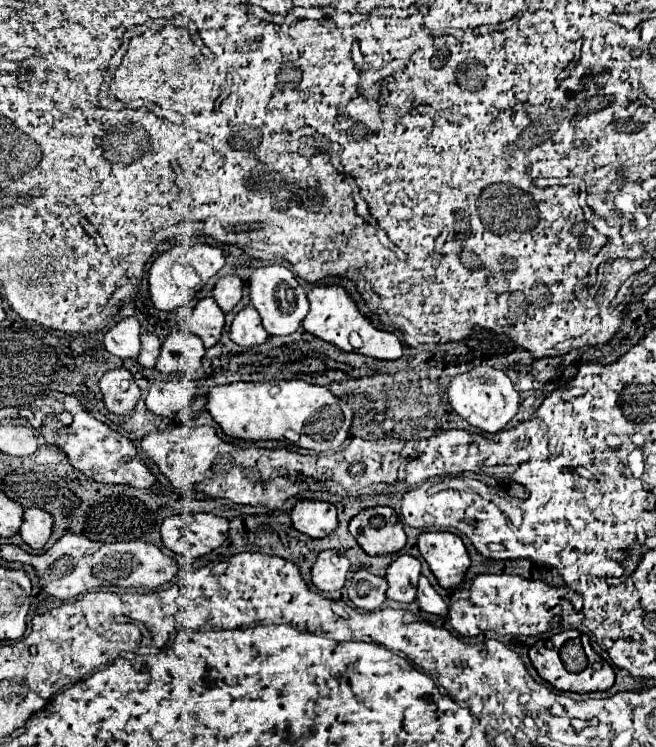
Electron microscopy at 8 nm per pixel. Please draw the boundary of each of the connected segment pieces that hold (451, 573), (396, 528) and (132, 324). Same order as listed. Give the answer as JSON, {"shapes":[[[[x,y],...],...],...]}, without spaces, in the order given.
{"shapes":[[[[422,532],[418,550],[444,588],[456,588],[470,566],[464,542],[452,532]]],[[[374,506],[360,510],[350,522],[348,532],[366,554],[392,554],[406,544],[406,534],[394,508]]],[[[124,318],[104,332],[104,346],[110,354],[120,358],[138,358],[140,352],[140,322]]]]}

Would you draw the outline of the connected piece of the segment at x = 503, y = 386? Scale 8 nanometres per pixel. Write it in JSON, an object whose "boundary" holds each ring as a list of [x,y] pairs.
{"boundary":[[[474,366],[464,374],[456,374],[450,378],[446,388],[446,396],[450,406],[472,426],[480,428],[482,432],[500,432],[518,412],[520,396],[504,370],[496,370],[492,366]]]}

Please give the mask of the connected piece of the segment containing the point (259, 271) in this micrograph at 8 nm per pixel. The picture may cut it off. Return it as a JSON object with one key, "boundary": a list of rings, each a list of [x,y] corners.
{"boundary":[[[268,264],[254,268],[248,280],[250,302],[262,316],[262,326],[268,334],[292,334],[304,320],[308,312],[308,298],[304,286],[296,280],[296,276],[282,264]]]}

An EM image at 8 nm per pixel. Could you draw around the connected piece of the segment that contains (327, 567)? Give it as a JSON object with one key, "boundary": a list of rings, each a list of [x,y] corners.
{"boundary":[[[324,550],[316,556],[312,566],[312,584],[318,590],[340,590],[346,582],[350,562],[336,550]]]}

